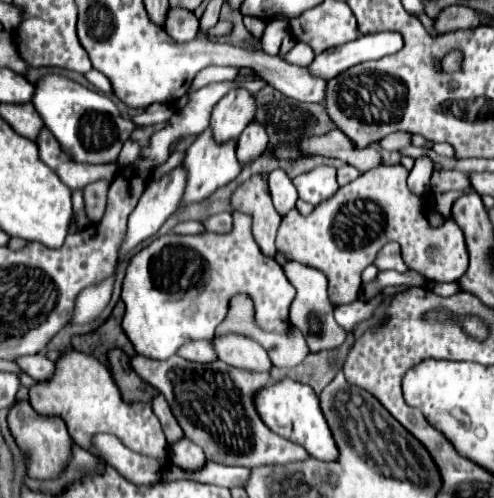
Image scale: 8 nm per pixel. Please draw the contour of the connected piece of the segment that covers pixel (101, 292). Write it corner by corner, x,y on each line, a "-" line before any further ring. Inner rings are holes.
114,277
102,281
100,285
84,289
76,299
76,309
74,309
72,323
84,325
84,323
90,323
92,319
96,319
110,301
112,283
114,283

